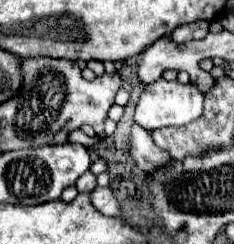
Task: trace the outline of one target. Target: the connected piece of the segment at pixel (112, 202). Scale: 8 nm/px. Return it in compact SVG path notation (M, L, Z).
M95 187L95 191L91 193L91 203L103 215L109 215L109 217L119 217L121 215L117 199L113 197L109 187Z

